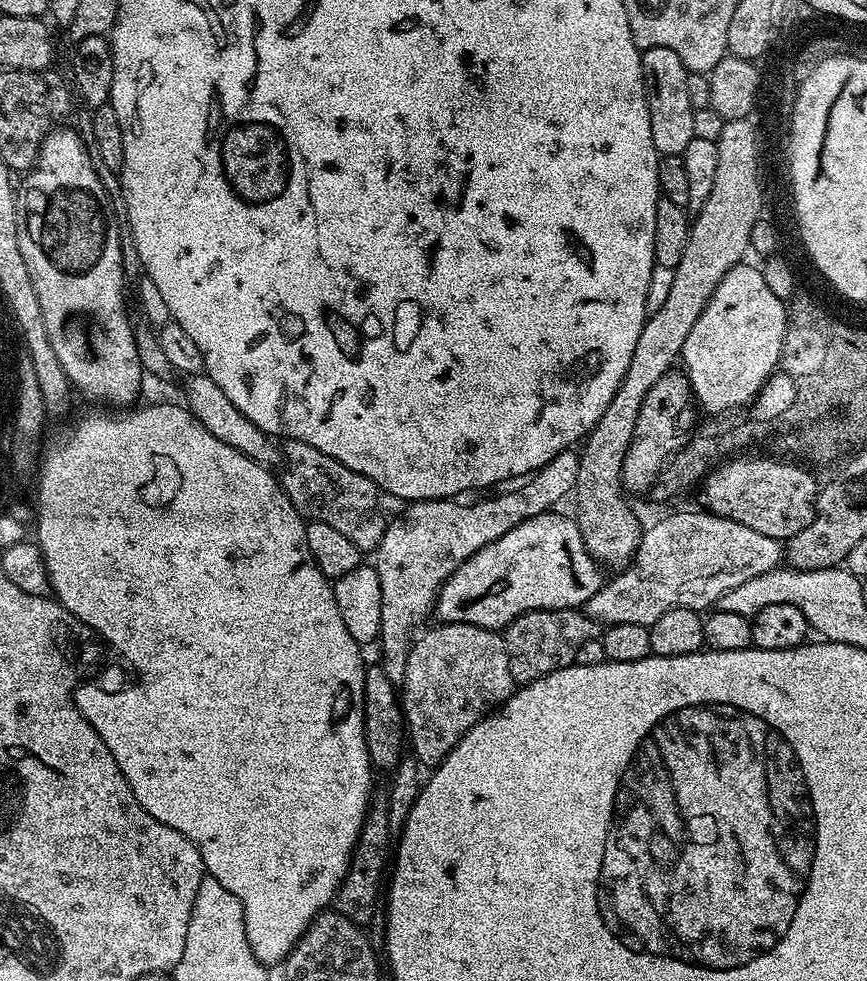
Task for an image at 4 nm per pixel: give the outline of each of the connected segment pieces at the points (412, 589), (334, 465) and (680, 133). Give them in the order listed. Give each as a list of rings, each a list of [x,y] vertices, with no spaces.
[[[572,448],[564,449],[553,455],[550,463],[545,464],[534,475],[534,480],[526,487],[522,486],[514,492],[506,492],[493,500],[480,500],[477,504],[456,504],[455,499],[417,500],[409,503],[401,516],[396,516],[388,524],[388,529],[380,536],[380,545],[376,548],[374,567],[378,582],[381,584],[381,639],[398,640],[405,636],[406,630],[420,619],[424,612],[433,607],[440,591],[440,585],[451,576],[452,571],[468,560],[478,550],[482,550],[490,542],[502,538],[515,525],[536,517],[553,509],[569,491],[572,492],[577,484],[580,464],[579,453]]]
[[[285,439],[279,447],[280,487],[288,495],[298,516],[308,522],[317,520],[321,524],[329,524],[334,526],[334,530],[346,532],[353,538],[359,537],[364,519],[376,504],[378,489],[374,481],[301,440]]]
[[[666,46],[645,48],[642,52],[642,63],[646,73],[646,91],[648,93],[648,109],[650,110],[650,126],[657,152],[665,157],[679,156],[696,139],[694,118],[696,109],[690,102],[690,90],[687,89],[688,67]]]

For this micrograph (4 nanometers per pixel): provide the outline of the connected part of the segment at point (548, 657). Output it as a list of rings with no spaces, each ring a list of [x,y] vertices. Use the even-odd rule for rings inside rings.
[[[539,608],[514,618],[503,629],[506,654],[510,658],[510,674],[517,685],[527,686],[536,680],[575,665],[575,655],[584,642],[601,635],[602,628],[582,610],[574,608]]]

